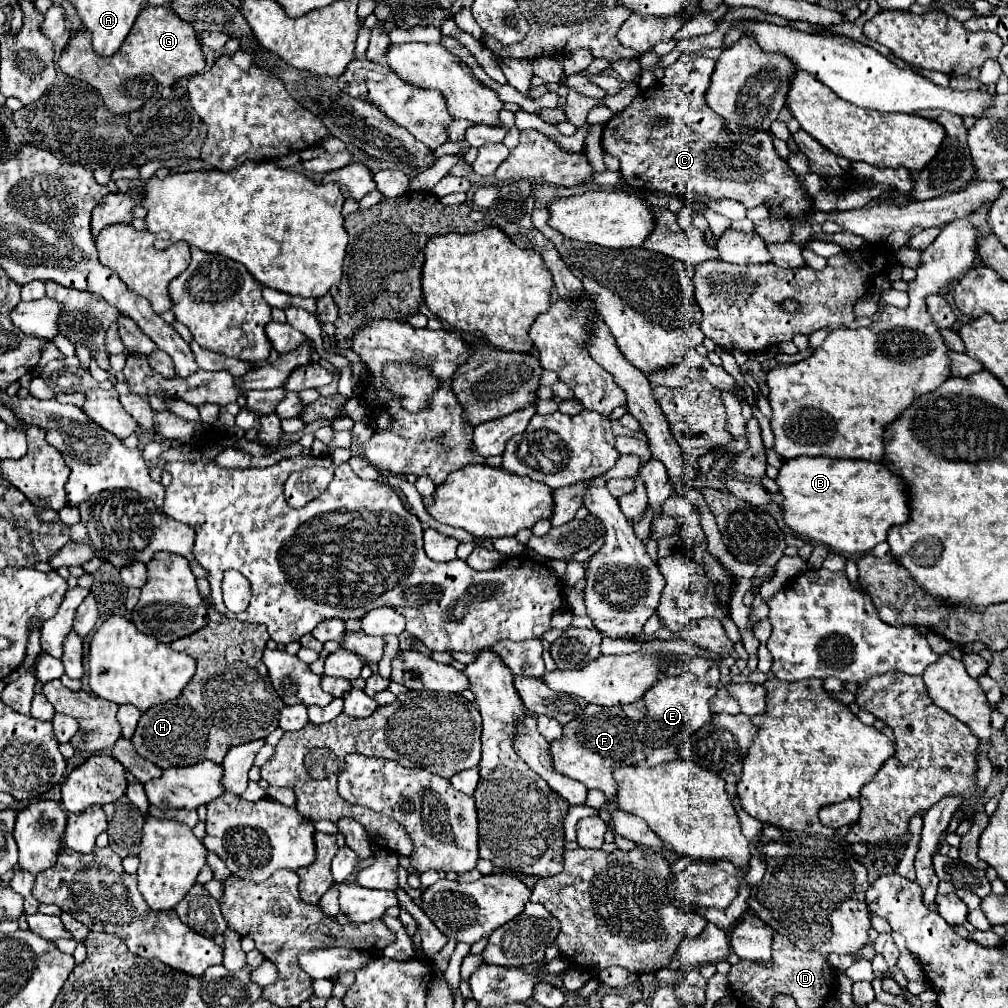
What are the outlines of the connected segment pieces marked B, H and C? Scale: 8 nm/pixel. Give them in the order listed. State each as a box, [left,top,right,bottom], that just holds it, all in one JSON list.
[[775,457,909,553],[131,607,285,769],[601,53,811,217]]

